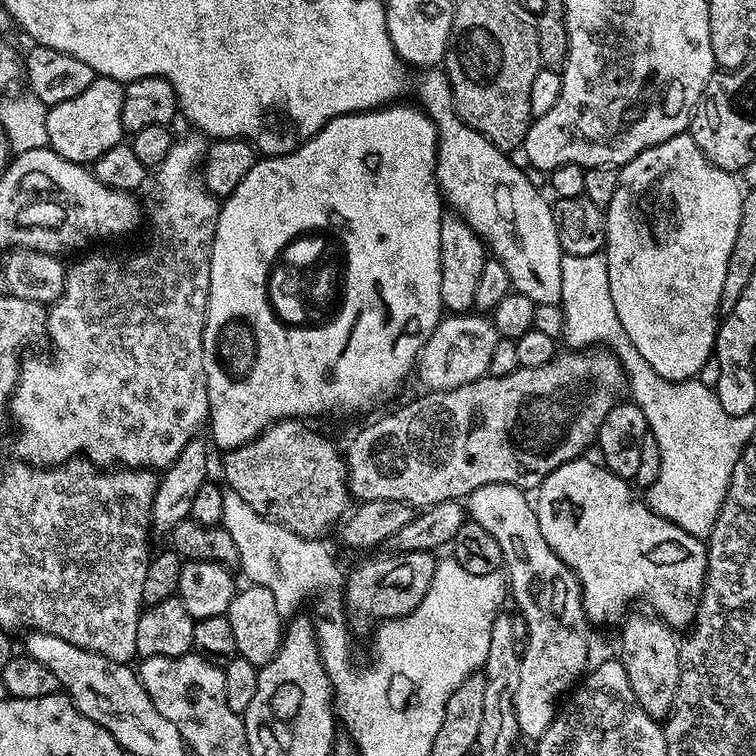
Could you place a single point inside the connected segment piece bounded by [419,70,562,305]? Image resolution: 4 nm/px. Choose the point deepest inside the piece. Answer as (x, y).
(492, 194)

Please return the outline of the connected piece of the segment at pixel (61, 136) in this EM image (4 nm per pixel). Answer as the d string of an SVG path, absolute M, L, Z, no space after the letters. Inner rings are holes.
M97 76L78 98L70 98L70 102L58 102L48 108L46 118L46 134L48 147L58 153L64 160L75 164L91 166L110 146L121 143L126 133L122 126L122 98L124 84L112 80L109 76Z

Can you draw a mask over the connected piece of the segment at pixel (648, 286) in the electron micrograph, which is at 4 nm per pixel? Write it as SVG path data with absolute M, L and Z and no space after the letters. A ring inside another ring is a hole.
M681 134L658 146L647 148L645 152L638 154L628 164L620 168L616 200L610 202L606 209L608 217L606 255L608 257L608 273L610 274L610 298L614 301L614 310L618 310L618 322L622 326L627 343L636 347L638 354L642 354L645 362L663 380L691 380L699 377L702 362L706 362L706 358L710 358L714 354L718 317L721 315L722 282L726 278L726 262L730 262L730 250L734 250L734 238L738 238L742 188L738 180L738 185L736 185L736 180L737 177L733 173L715 168L704 157L691 134Z

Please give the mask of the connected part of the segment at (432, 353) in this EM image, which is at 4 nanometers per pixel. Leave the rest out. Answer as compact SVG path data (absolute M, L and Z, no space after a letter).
M448 314L440 321L434 334L424 344L418 361L418 376L425 389L433 392L449 392L452 388L466 386L480 379L488 370L490 354L502 339L500 331L490 326L484 314Z

